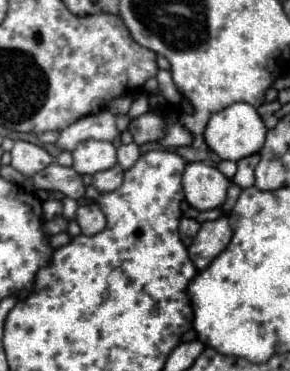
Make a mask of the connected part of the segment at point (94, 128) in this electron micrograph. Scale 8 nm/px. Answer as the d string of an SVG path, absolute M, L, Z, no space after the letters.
M101 111L97 115L87 115L63 129L61 137L57 139L57 145L65 151L73 151L77 143L85 139L113 141L115 137L119 137L119 129L115 127L115 115L109 111Z

